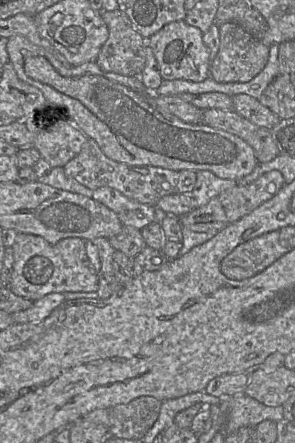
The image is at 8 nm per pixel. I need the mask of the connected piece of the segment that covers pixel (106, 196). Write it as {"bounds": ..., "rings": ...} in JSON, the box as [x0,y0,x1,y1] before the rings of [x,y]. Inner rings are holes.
{"bounds":[92,187,156,230],"rings":[[[100,187],[93,191],[92,198],[116,213],[125,227],[141,230],[156,220],[155,206],[129,199],[113,188]]]}

